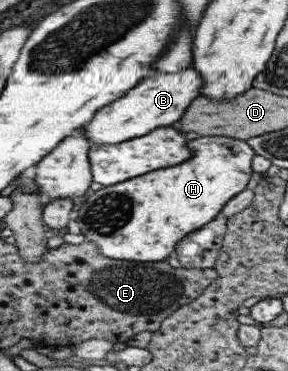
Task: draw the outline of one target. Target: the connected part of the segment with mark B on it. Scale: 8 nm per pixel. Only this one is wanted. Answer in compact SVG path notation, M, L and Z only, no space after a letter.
M192 66L190 69L181 72L167 73L166 75L148 75L140 79L138 84L126 91L126 94L122 95L122 97L99 108L84 125L84 134L86 134L89 144L96 144L96 146L98 144L116 144L116 142L122 142L122 140L144 136L146 132L153 131L154 128L176 123L178 118L184 114L189 102L200 94L198 92L200 85L202 85L202 80L200 80L200 76L193 70Z

